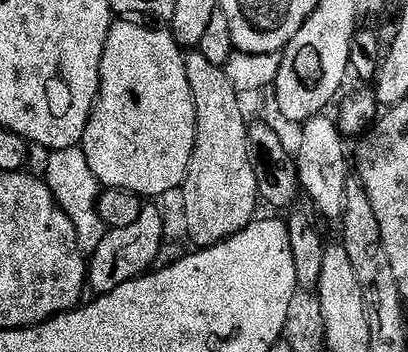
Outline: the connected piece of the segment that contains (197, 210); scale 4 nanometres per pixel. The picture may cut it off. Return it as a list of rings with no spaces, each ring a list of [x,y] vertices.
[[[198,51],[189,52],[184,62],[186,75],[190,79],[190,91],[196,104],[196,142],[192,162],[188,168],[188,177],[182,186],[184,225],[188,228],[188,237],[193,241],[193,246],[207,247],[230,239],[238,231],[245,229],[257,216],[256,168],[252,165],[248,150],[249,122],[244,121],[244,109],[240,106],[242,97],[230,83],[224,67],[210,63],[210,59],[206,59],[206,55]]]

